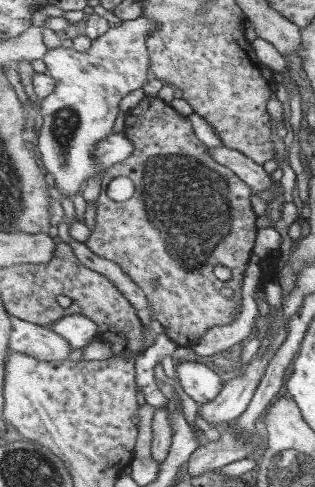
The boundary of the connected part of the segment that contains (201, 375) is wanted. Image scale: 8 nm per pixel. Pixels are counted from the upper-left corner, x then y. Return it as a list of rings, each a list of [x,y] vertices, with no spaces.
[[[189,359],[185,363],[181,363],[177,367],[175,378],[178,379],[183,390],[191,397],[199,406],[210,404],[212,400],[218,398],[220,391],[225,388],[225,383],[220,378],[220,371],[209,364],[208,360]]]

